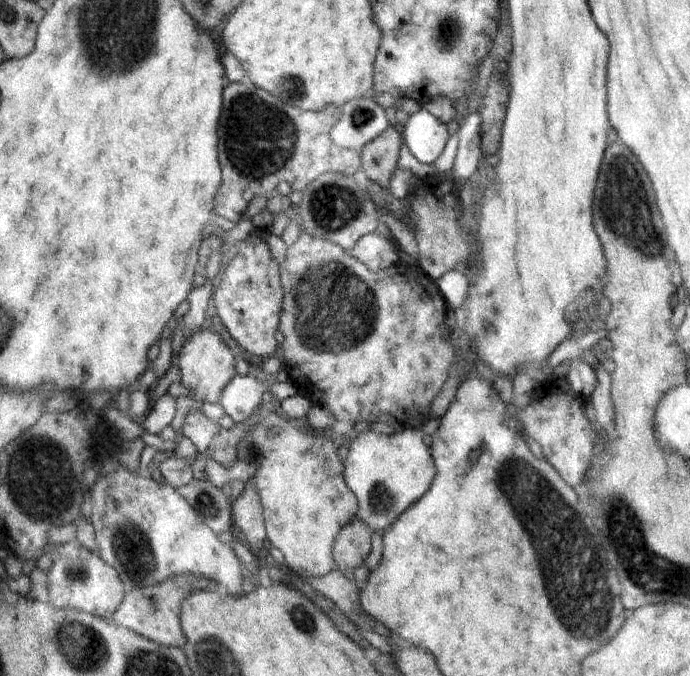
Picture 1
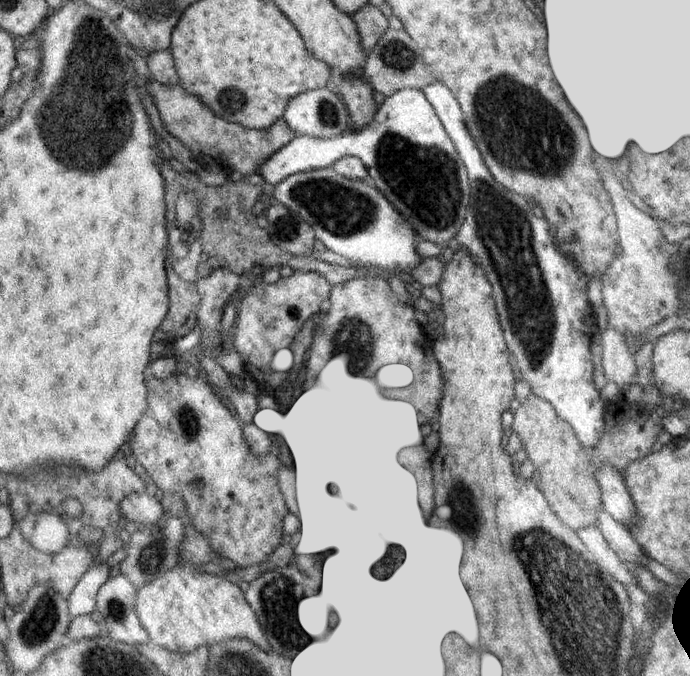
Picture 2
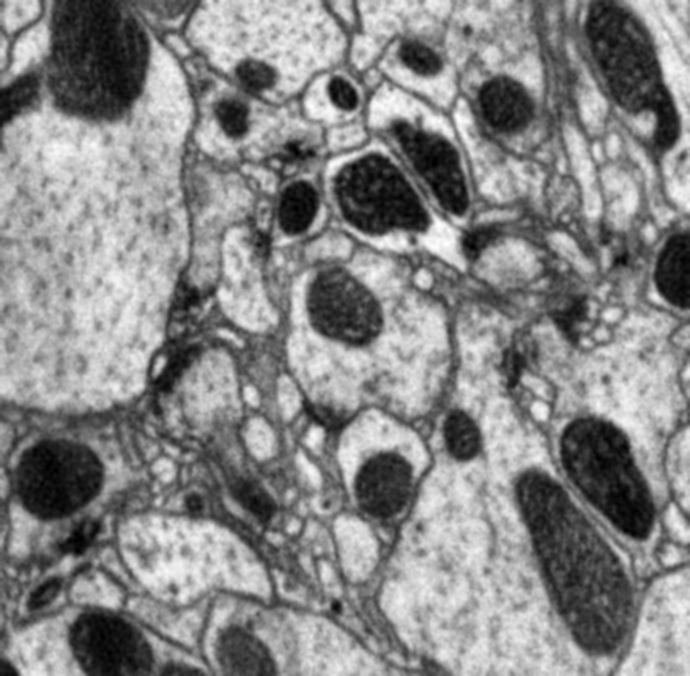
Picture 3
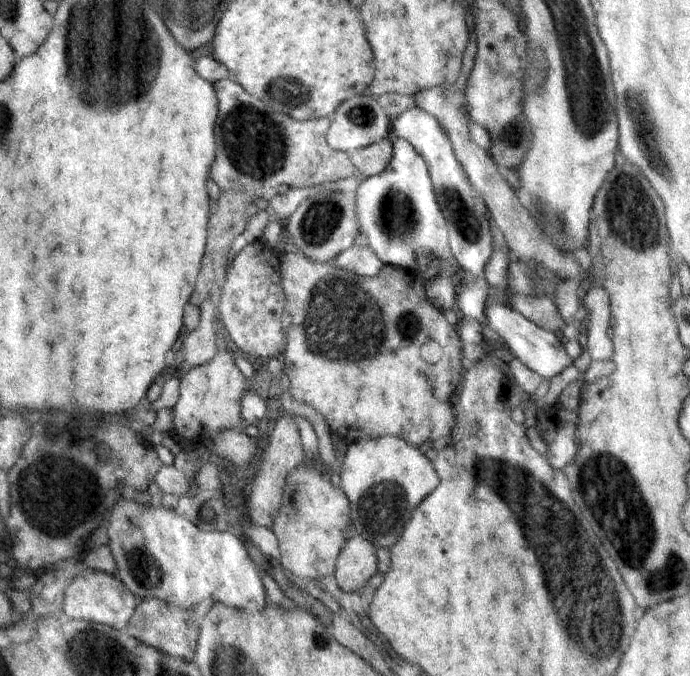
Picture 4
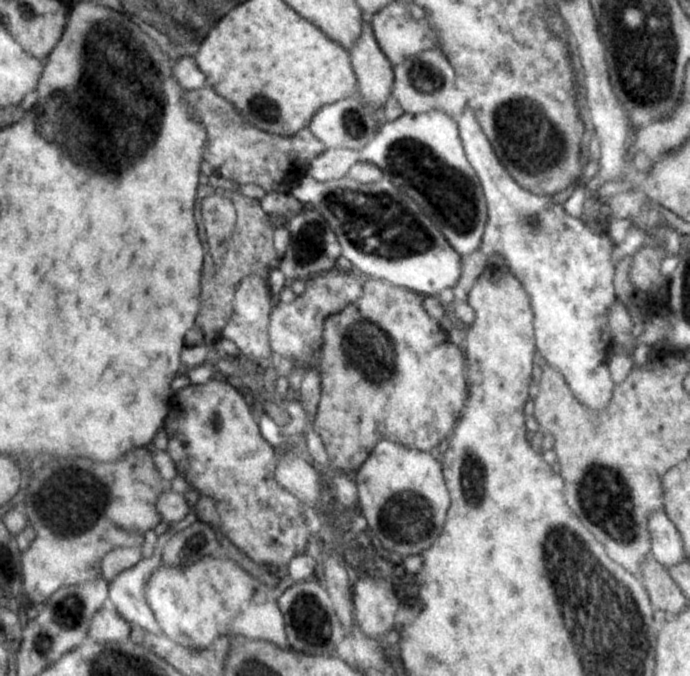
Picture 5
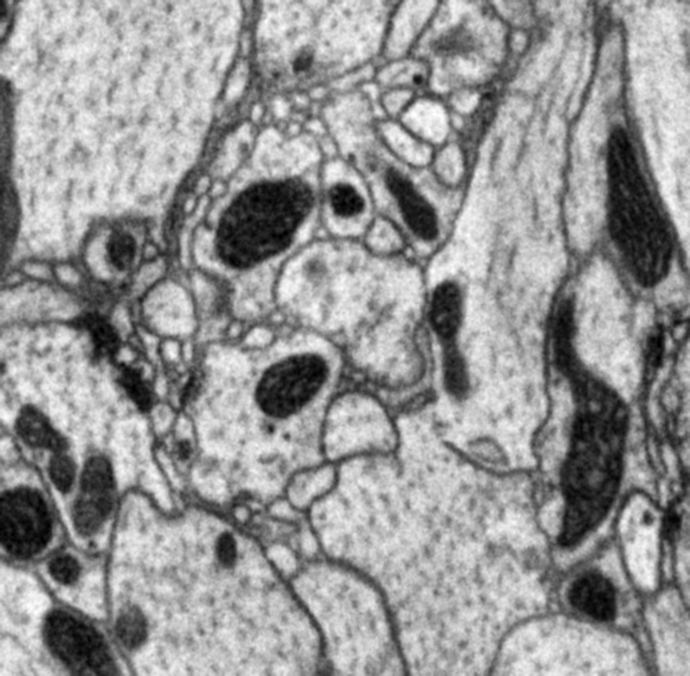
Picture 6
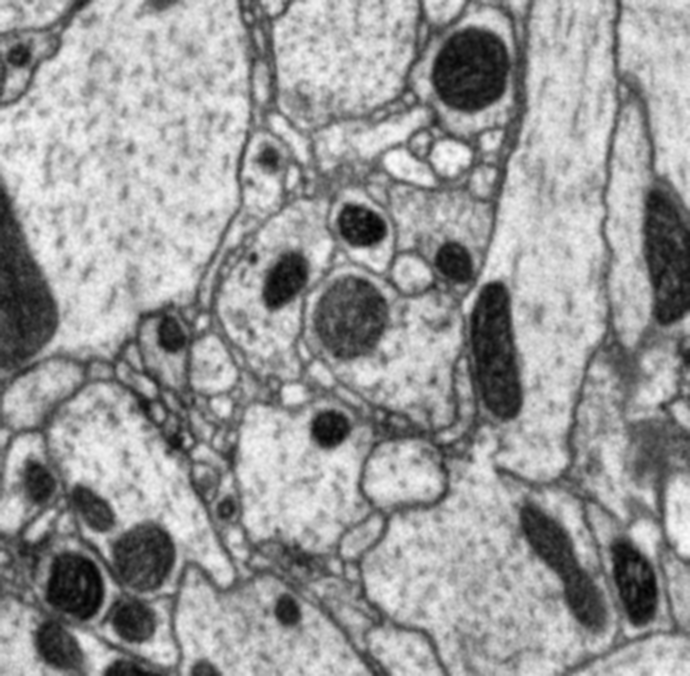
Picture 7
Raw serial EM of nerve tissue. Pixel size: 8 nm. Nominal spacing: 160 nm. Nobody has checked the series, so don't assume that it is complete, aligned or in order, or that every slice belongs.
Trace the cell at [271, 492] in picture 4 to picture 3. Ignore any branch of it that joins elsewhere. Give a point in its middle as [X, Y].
[289, 398]

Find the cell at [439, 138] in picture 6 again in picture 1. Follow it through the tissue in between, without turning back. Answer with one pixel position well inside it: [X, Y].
[425, 136]

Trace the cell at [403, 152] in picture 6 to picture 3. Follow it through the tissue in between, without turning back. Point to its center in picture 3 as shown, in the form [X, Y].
[336, 98]

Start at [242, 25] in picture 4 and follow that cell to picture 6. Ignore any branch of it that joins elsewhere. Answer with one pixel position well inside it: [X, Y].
[328, 12]

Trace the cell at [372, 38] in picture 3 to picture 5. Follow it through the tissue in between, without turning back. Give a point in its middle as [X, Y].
[398, 35]

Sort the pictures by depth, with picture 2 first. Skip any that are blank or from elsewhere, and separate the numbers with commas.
2, 5, 3, 4, 1, 7, 6

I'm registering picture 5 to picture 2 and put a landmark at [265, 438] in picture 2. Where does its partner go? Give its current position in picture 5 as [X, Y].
[292, 451]

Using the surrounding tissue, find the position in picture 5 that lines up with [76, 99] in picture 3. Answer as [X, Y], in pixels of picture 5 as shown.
[92, 121]

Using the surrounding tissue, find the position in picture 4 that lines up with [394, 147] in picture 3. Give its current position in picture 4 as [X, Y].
[410, 176]

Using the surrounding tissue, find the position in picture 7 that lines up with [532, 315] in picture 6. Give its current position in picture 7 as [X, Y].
[569, 338]

